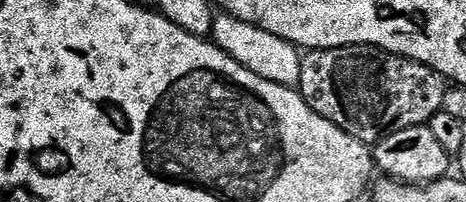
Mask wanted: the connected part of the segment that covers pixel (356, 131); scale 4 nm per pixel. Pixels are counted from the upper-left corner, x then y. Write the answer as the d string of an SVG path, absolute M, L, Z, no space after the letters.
M343 45L337 49L313 49L303 54L302 75L300 76L298 92L310 108L314 111L318 111L318 115L322 115L322 119L330 119L338 128L342 131L346 131L346 135L358 139L363 145L372 147L375 146L377 141L382 140L383 137L389 137L398 131L406 131L406 127L427 125L430 119L434 119L436 113L443 110L444 96L449 87L449 82L438 72L438 70L432 69L428 65L418 63L409 57L399 57L396 53L387 53L384 49L375 49L373 45Z

